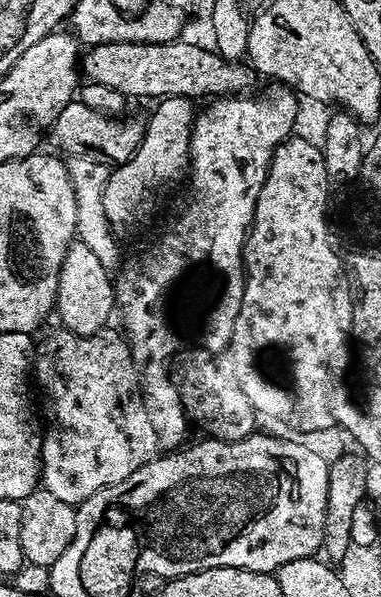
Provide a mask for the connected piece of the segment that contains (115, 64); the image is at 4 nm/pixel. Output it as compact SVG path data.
M178 40L176 42L108 42L98 46L90 46L83 54L83 74L90 83L98 82L115 88L123 95L133 98L188 98L198 100L204 94L209 96L241 96L252 84L255 74L244 61L229 61L213 48L204 50L193 42Z

